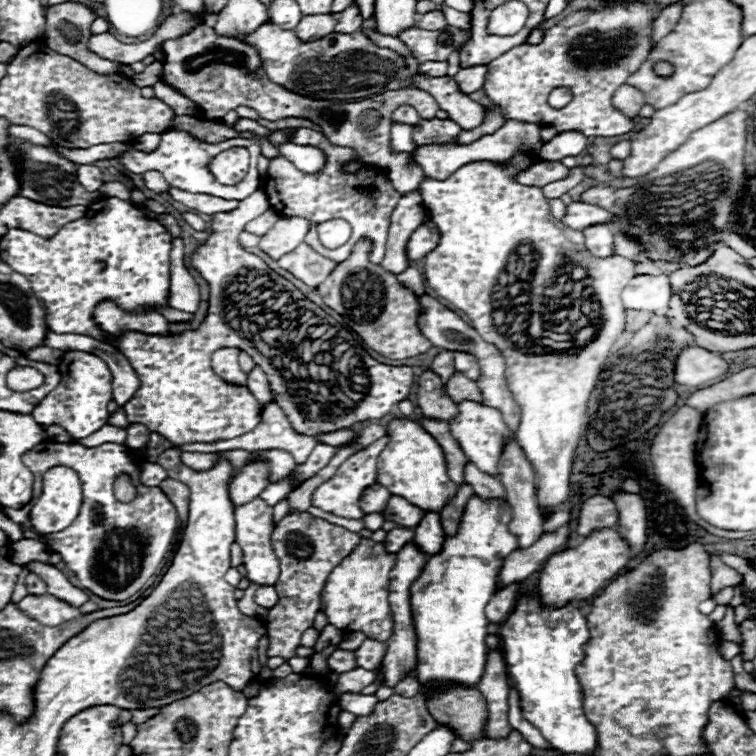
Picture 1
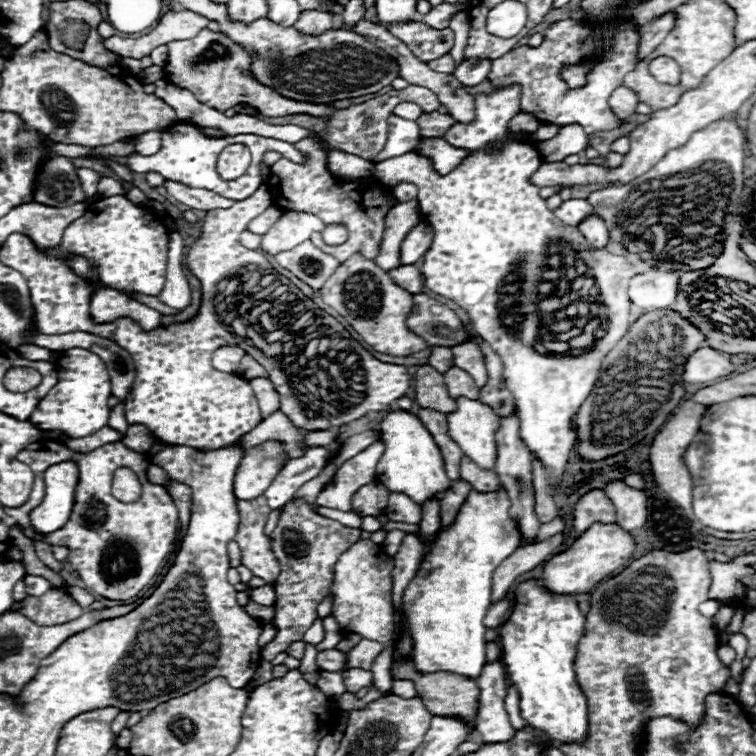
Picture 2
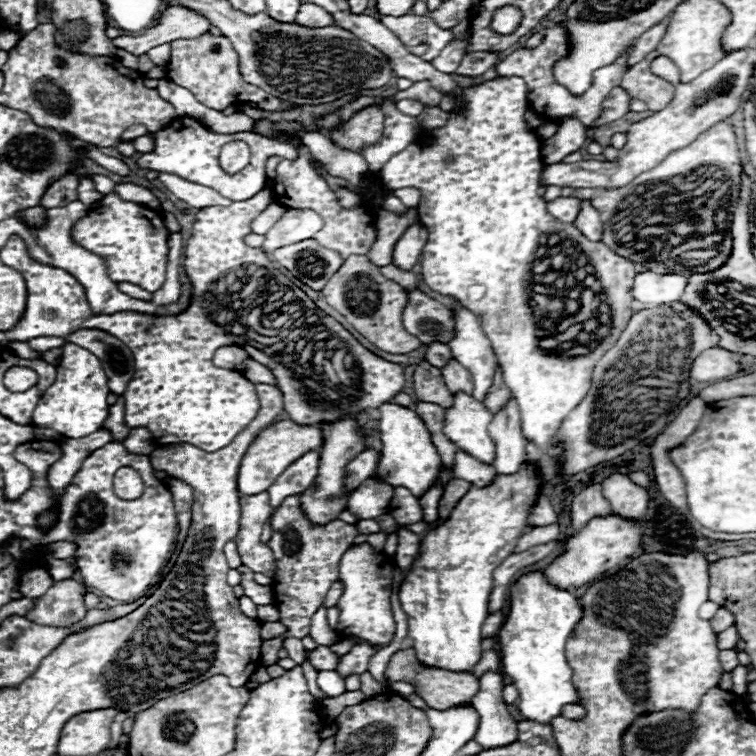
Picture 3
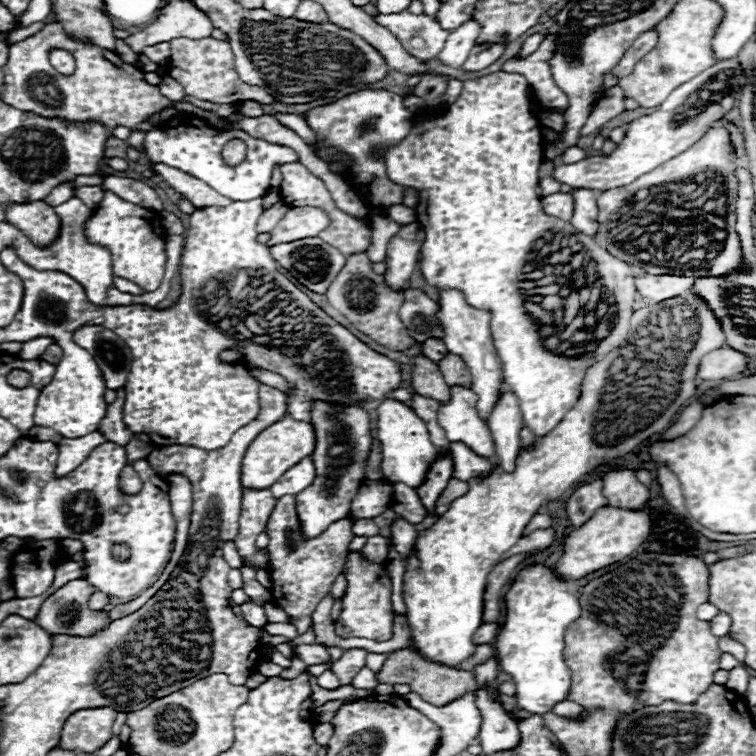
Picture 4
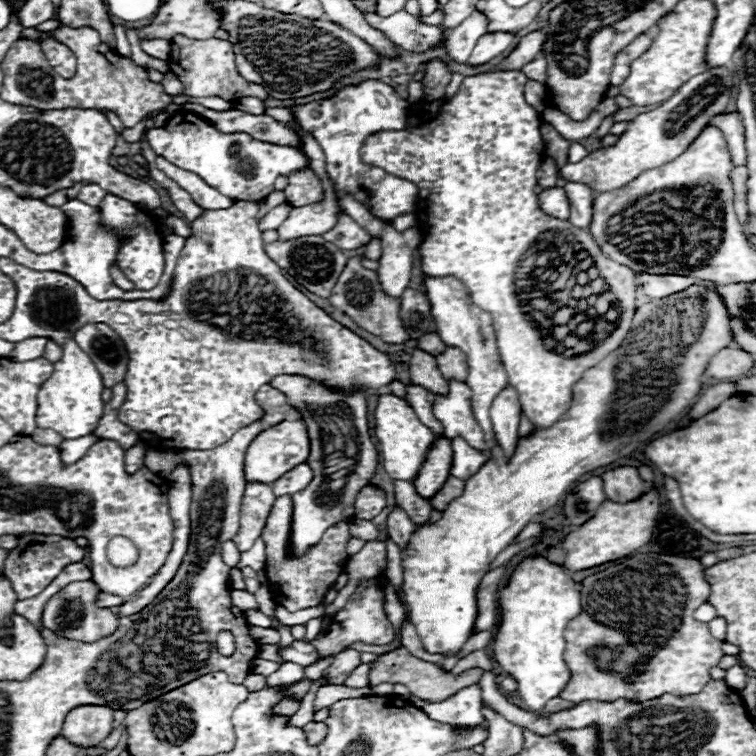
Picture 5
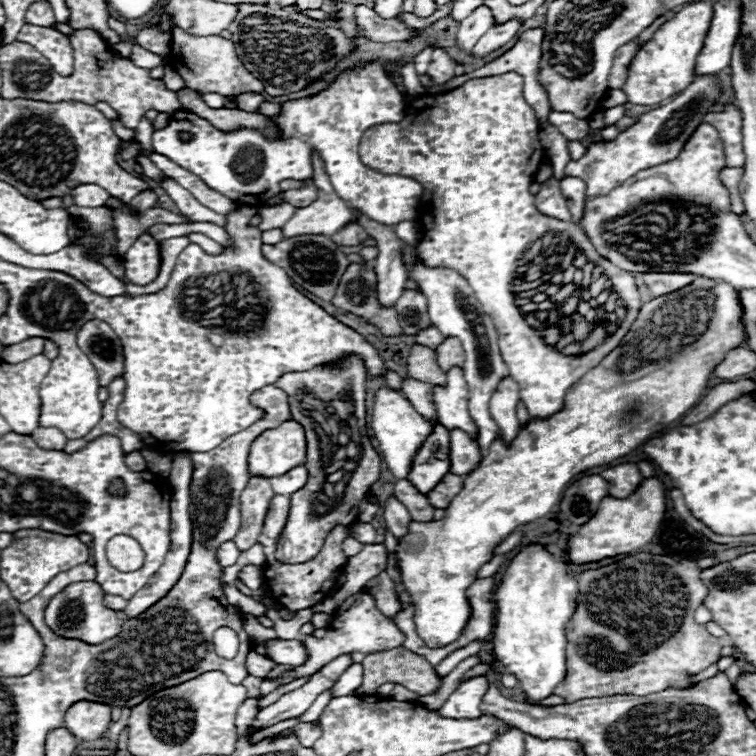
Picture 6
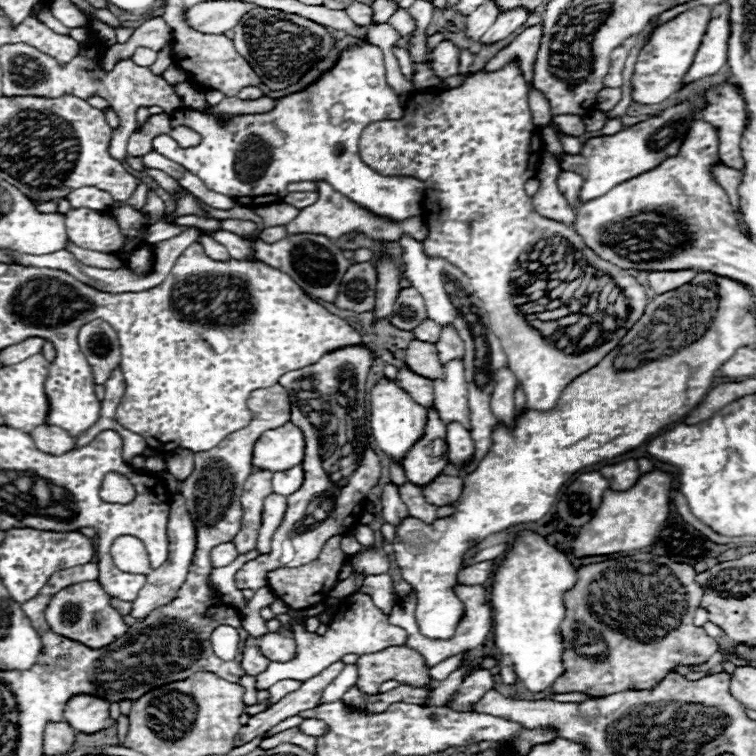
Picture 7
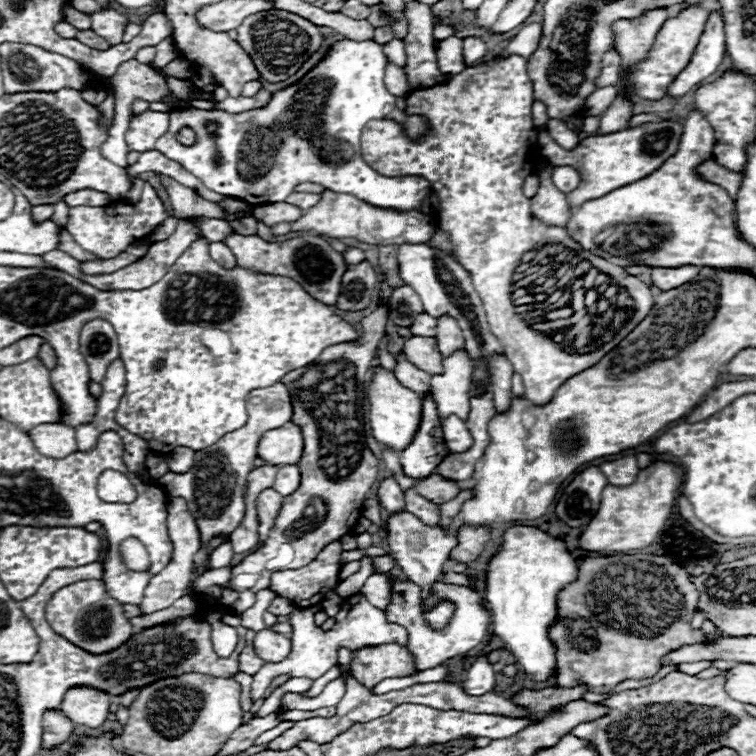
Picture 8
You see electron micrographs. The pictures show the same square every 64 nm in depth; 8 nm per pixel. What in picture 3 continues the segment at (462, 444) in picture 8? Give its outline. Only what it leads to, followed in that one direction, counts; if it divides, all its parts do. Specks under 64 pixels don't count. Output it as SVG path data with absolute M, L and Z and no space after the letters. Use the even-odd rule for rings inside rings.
M458 450L456 454L456 468L454 468L454 478L466 480L478 488L490 486L496 478L496 470L494 466L486 466L474 458L470 458L470 454L466 454L464 450Z

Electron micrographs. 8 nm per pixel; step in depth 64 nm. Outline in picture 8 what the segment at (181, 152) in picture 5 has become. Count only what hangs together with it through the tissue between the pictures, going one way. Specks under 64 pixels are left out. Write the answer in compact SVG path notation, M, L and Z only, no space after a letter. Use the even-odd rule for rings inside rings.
M374 40L336 42L314 70L298 84L272 94L268 106L260 110L228 114L178 108L170 112L170 130L158 138L156 150L200 178L208 190L240 198L250 206L282 202L294 192L296 184L316 182L376 208L396 212L422 210L422 200L430 192L430 184L424 178L382 176L360 156L360 132L368 120L396 120L411 140L420 139L429 130L424 117L406 116L396 108L396 96L384 84L384 68L384 50ZM210 122L218 126L216 134L210 134ZM182 126L190 126L198 134L194 146L176 142L174 134Z

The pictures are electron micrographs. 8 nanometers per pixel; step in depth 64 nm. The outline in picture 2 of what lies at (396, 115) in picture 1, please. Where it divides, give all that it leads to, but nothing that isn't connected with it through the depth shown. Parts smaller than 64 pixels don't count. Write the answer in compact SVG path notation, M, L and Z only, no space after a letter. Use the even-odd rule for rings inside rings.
M402 102L394 108L394 114L398 114L400 118L416 121L422 114L421 108L412 102Z

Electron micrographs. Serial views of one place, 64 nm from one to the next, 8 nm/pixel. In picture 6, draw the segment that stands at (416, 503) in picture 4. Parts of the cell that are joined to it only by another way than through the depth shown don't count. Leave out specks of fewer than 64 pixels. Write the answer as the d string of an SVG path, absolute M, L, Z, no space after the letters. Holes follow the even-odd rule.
M396 480L394 496L410 510L412 520L416 522L430 522L434 514L434 506L430 506L428 498L420 494L408 480Z

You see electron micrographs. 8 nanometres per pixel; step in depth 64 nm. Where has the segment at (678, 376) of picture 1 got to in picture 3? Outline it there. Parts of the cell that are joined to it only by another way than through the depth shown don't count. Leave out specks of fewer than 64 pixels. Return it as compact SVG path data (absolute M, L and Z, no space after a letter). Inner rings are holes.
M710 348L710 350L704 350L694 360L694 366L690 368L690 380L716 382L716 380L724 380L736 372L740 372L738 354L722 350L722 348Z

